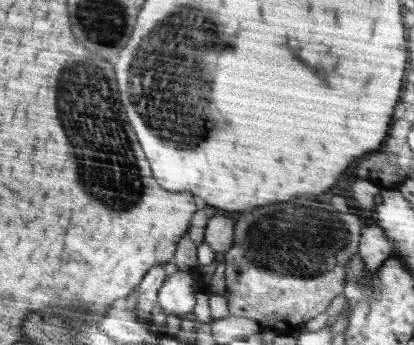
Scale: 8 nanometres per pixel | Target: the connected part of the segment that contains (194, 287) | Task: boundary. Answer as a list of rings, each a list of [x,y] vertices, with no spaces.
[[[180,272],[166,277],[158,289],[157,304],[162,312],[169,314],[186,314],[194,310],[196,294],[200,292],[200,282],[194,280],[192,272]]]

